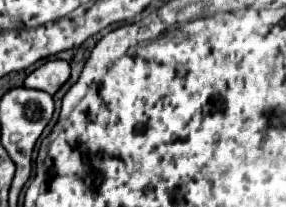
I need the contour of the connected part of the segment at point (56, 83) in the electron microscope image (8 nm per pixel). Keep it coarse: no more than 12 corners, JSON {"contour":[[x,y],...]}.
{"contour":[[49,60],[23,86],[55,94],[69,78],[65,60]]}

